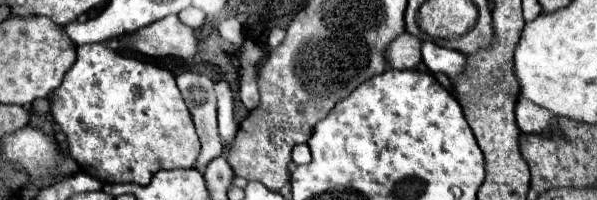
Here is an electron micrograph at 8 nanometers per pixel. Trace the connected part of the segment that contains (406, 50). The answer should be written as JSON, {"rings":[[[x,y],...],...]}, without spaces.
{"rings":[[[403,32],[399,34],[385,52],[385,60],[391,68],[397,70],[417,70],[417,66],[421,64],[421,40]]]}

